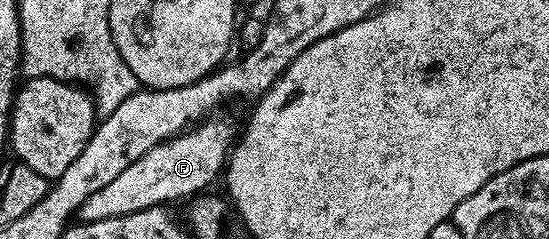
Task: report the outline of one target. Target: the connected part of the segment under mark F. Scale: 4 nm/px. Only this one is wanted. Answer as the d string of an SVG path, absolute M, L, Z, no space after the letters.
M209 117L201 119L199 123L191 126L186 131L168 139L164 143L154 145L154 149L150 149L142 157L138 157L138 161L134 161L134 165L129 165L122 173L118 173L118 177L114 177L114 181L110 181L103 189L97 189L95 193L86 197L86 201L82 201L78 212L79 222L93 223L94 221L106 221L106 215L110 217L122 217L130 213L138 213L145 211L151 207L159 207L161 205L172 205L175 199L191 200L193 197L207 192L208 187L216 178L221 178L222 172L225 170L226 164L230 158L230 152L234 146L234 135L232 139L232 123L228 119L216 119L217 117Z

